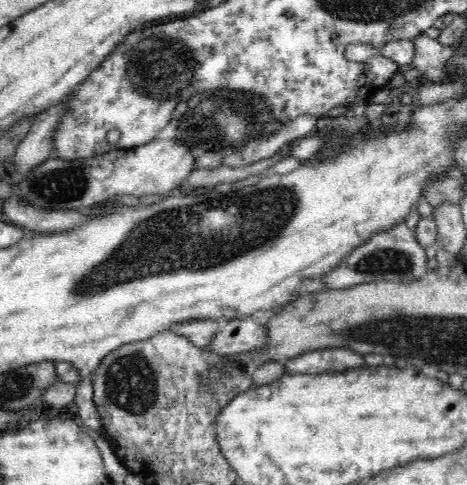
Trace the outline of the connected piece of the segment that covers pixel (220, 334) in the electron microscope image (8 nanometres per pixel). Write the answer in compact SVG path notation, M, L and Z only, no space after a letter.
M250 317L231 318L214 333L210 352L227 357L230 354L250 352L262 348L267 341L266 327Z

